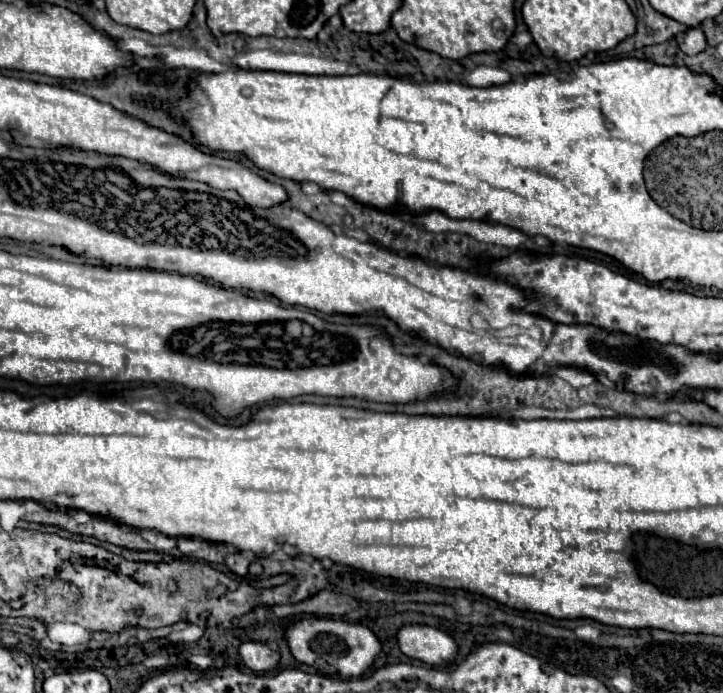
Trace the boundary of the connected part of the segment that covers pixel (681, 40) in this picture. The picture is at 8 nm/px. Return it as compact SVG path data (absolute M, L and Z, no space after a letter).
M688 29L686 33L678 33L674 39L676 39L680 51L686 55L696 55L706 49L706 37L700 29Z

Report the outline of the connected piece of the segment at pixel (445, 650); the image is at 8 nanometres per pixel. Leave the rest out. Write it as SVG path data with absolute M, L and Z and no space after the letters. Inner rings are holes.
M404 625L396 633L396 641L398 641L400 651L406 657L420 659L420 661L424 661L428 665L448 665L456 657L454 639L450 635L446 635L446 633L442 633L440 629L434 629L434 627L428 627L428 625Z

